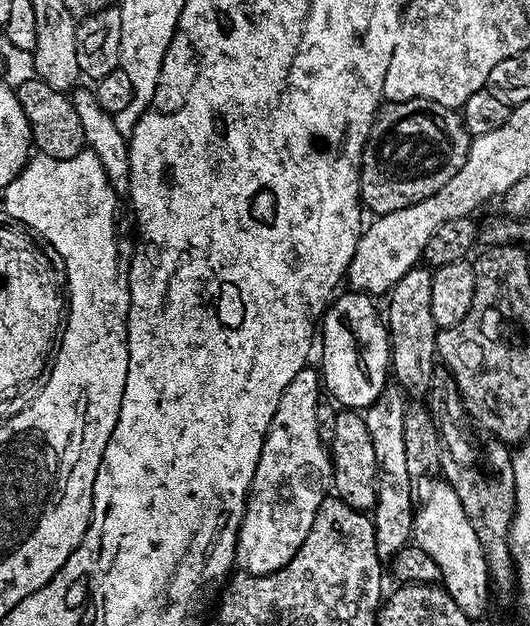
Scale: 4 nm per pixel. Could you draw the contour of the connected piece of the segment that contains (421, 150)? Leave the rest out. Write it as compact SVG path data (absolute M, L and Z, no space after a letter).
M408 100L407 102L385 102L378 107L377 115L369 135L365 138L365 149L361 155L361 203L373 214L382 216L403 206L411 206L423 198L431 198L435 190L442 188L463 166L469 153L469 131L461 120L460 111L439 106L430 100Z

